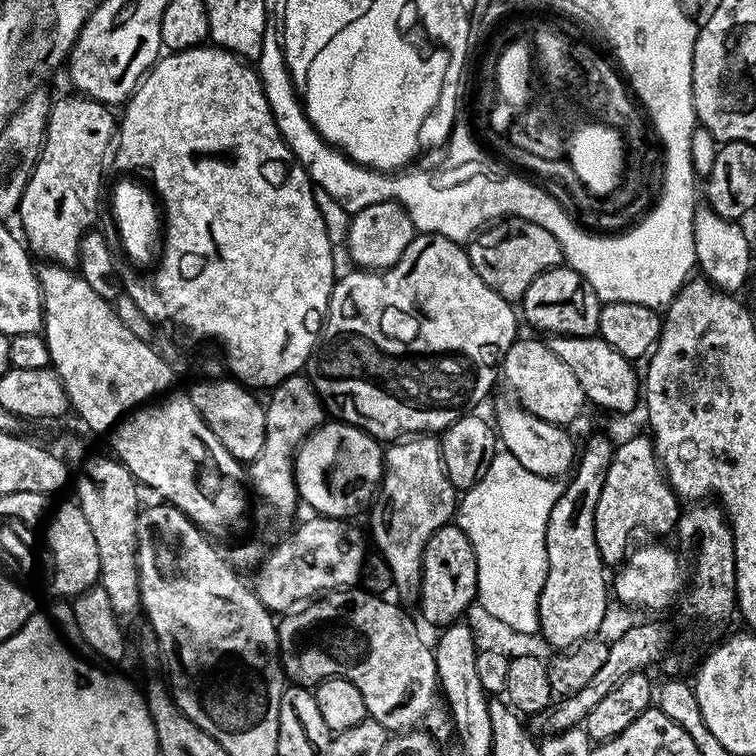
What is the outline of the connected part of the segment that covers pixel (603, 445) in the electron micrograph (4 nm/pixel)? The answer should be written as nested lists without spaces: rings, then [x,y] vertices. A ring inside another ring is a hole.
[[[592,436],[585,444],[574,465],[569,484],[565,483],[560,490],[554,510],[546,522],[546,582],[540,591],[538,614],[540,615],[539,635],[548,639],[552,650],[575,648],[581,640],[597,635],[608,616],[608,596],[610,600],[610,576],[607,576],[606,565],[602,554],[598,554],[598,538],[594,538],[594,510],[598,510],[598,497],[602,495],[602,482],[606,482],[606,470],[610,470],[612,456],[616,453],[616,444],[608,436]]]

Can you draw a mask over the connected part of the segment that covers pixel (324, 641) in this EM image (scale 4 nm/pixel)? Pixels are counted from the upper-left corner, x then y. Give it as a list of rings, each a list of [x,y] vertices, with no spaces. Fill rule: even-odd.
[[[337,590],[297,607],[278,624],[280,663],[284,666],[285,677],[296,686],[315,686],[335,676],[354,682],[366,702],[369,717],[389,733],[403,734],[423,725],[420,723],[427,718],[436,700],[438,704],[436,653],[429,641],[427,644],[420,637],[415,622],[388,600],[365,590]]]

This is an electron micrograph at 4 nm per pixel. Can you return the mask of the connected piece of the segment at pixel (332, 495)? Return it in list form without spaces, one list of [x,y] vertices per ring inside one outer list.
[[[325,422],[311,432],[300,444],[296,451],[296,488],[300,491],[300,499],[306,505],[309,504],[313,513],[333,518],[349,518],[355,512],[360,512],[373,503],[374,497],[384,479],[384,454],[385,449],[381,441],[375,440],[370,434],[366,434],[360,428],[339,422]]]

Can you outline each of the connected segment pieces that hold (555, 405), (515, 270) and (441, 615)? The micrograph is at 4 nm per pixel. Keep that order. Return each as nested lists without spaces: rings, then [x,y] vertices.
[[[517,338],[510,350],[506,350],[502,365],[503,383],[505,380],[512,387],[511,395],[519,400],[524,411],[551,424],[571,425],[571,420],[586,408],[584,391],[578,386],[578,378],[574,378],[570,366],[566,366],[543,339],[540,340]]]
[[[517,216],[497,220],[487,230],[481,231],[478,241],[467,245],[466,251],[478,278],[490,286],[490,290],[498,293],[503,300],[509,302],[523,301],[526,286],[551,268],[561,267],[565,263],[564,251],[550,234],[550,230],[542,230],[542,226],[534,226],[534,222],[526,222]]]
[[[449,522],[446,526],[434,530],[434,534],[430,538],[430,542],[426,542],[426,550],[422,554],[422,582],[420,583],[418,603],[420,603],[420,612],[424,615],[425,622],[433,624],[436,630],[443,630],[448,625],[457,623],[463,617],[460,615],[471,604],[477,603],[477,586],[478,566],[474,558],[474,550],[470,546],[470,538],[466,538],[466,534],[462,534],[459,524],[455,522]]]

